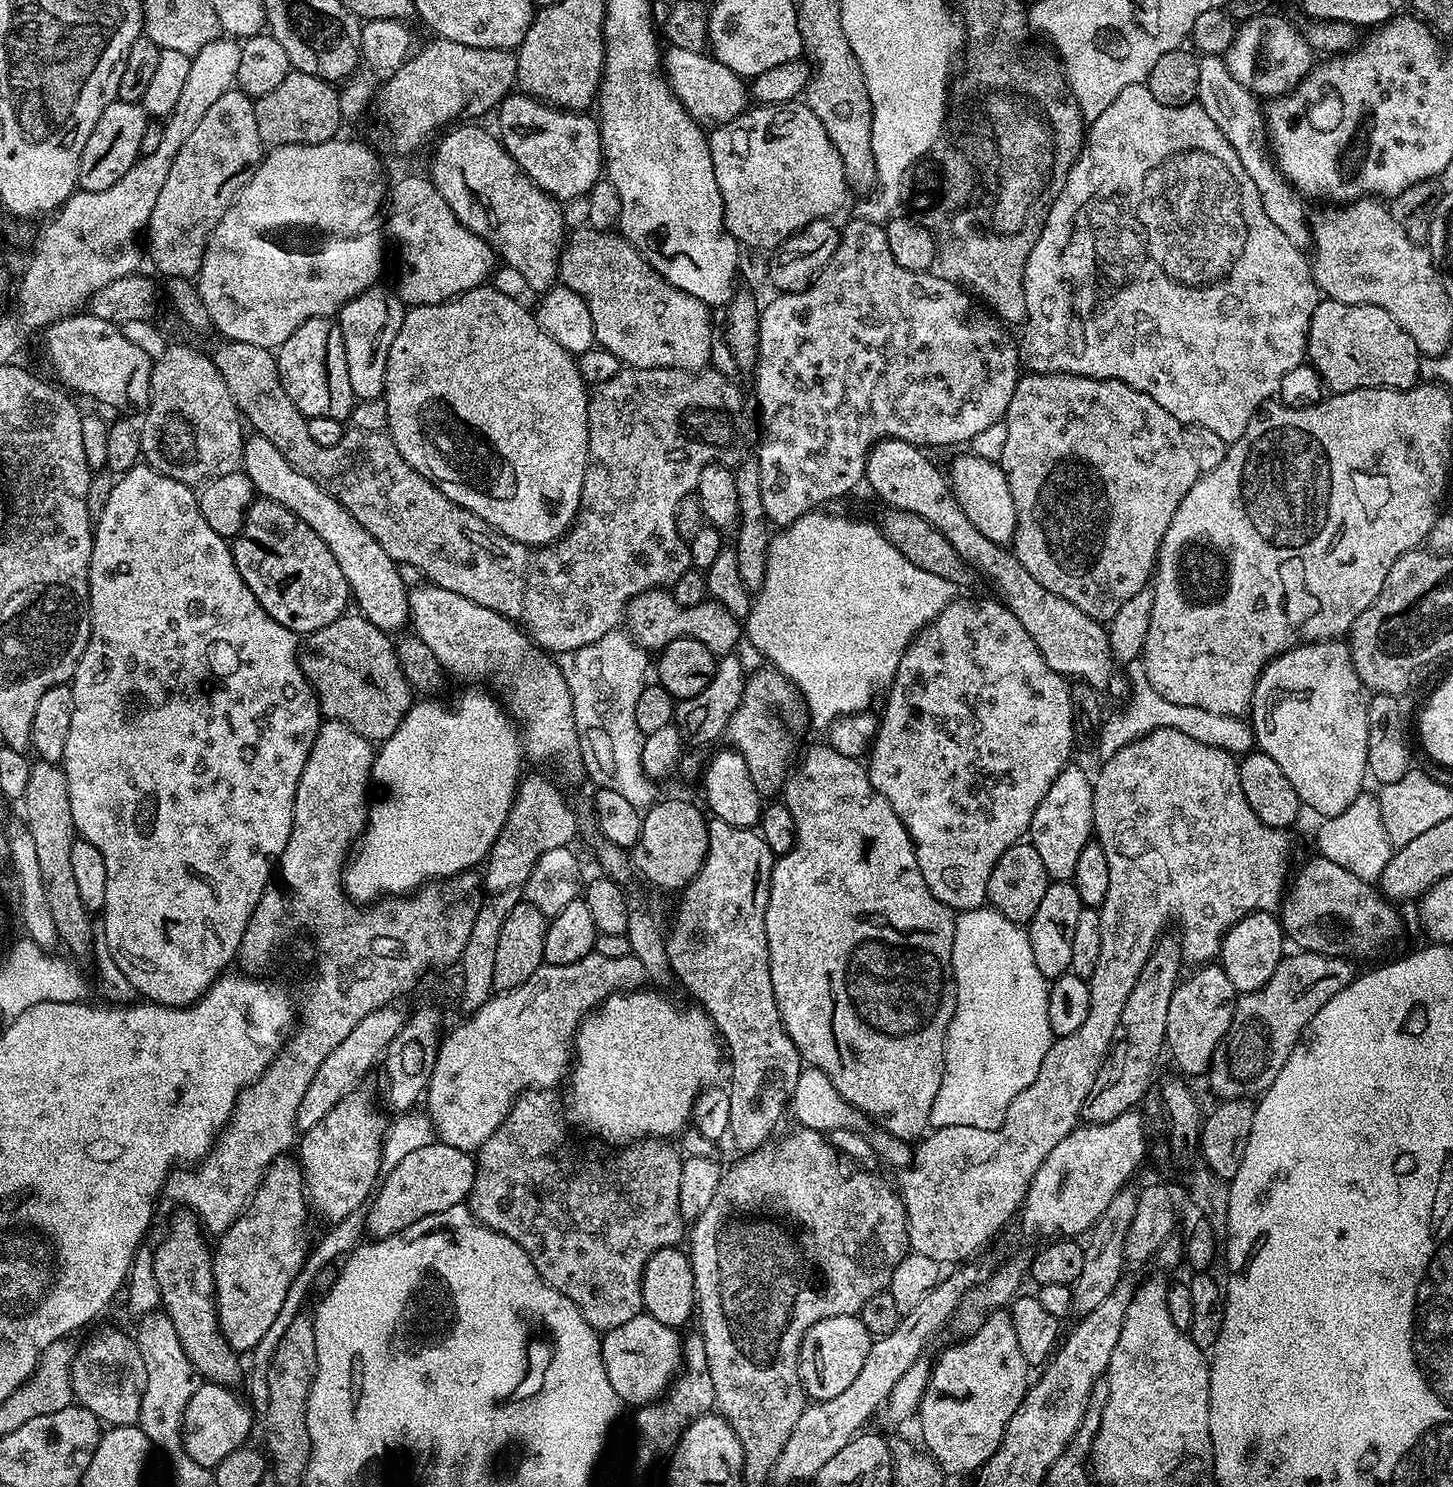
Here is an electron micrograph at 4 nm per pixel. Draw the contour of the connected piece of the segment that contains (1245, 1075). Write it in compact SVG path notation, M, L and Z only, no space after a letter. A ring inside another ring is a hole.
M1303 950L1293 953L1293 956L1288 954L1281 959L1274 974L1270 974L1270 982L1263 984L1258 990L1243 993L1236 1001L1230 1026L1216 1047L1216 1053L1212 1055L1212 1063L1206 1073L1206 1081L1220 1095L1221 1101L1256 1098L1265 1092L1274 1082L1274 1078L1278 1078L1282 1066L1286 1066L1294 1046L1301 1040L1304 1029L1316 1017L1318 1010L1322 1010L1322 1006L1326 1006L1326 1002L1330 1002L1334 994L1351 984L1358 975L1357 969L1352 969L1351 962L1344 960L1343 955L1323 956L1321 952Z

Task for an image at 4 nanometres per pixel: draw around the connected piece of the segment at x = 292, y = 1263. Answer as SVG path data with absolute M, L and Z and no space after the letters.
M281 1158L275 1160L271 1166L264 1172L262 1182L258 1186L258 1190L252 1195L252 1200L248 1203L247 1208L241 1216L231 1224L219 1237L218 1243L215 1245L214 1255L212 1257L212 1273L214 1274L214 1286L216 1287L216 1313L218 1314L218 1322L220 1323L220 1333L226 1338L228 1345L238 1354L245 1354L251 1348L259 1346L263 1340L269 1339L268 1331L270 1326L274 1326L274 1318L278 1318L278 1310L282 1310L282 1302L286 1299L286 1290L290 1286L290 1282L294 1282L294 1278L300 1273L300 1268L304 1264L304 1260L308 1257L310 1251L310 1240L304 1237L304 1227L308 1224L308 1216L310 1217L310 1201L304 1190L304 1175L300 1173L299 1163L295 1159Z

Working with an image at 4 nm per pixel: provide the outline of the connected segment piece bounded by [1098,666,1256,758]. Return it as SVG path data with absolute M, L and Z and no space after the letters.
M1132 666L1127 672L1128 680L1132 683L1132 697L1129 698L1124 712L1116 713L1109 720L1107 717L1101 723L1098 733L1101 757L1113 756L1118 750L1122 750L1122 746L1163 728L1178 730L1186 734L1186 738L1194 738L1194 742L1223 748L1225 752L1231 752L1236 758L1243 758L1256 748L1256 733L1252 731L1252 725L1247 719L1210 714L1210 710L1198 710L1198 706L1178 706L1174 702L1166 702L1166 698L1162 698L1162 694L1158 694L1154 686L1150 686L1143 667Z

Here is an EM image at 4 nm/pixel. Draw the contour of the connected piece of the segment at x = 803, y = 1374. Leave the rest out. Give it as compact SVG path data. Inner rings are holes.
M859 1315L822 1318L814 1322L800 1343L798 1370L805 1397L813 1401L825 1400L848 1389L850 1382L858 1378L858 1370L862 1370L866 1354L870 1354L873 1339L866 1326L862 1326Z

